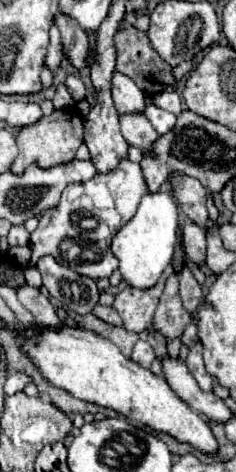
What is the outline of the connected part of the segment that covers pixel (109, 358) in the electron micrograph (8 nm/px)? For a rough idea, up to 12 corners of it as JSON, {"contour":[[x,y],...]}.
{"contour":[[64,326],[24,344],[72,396],[216,454],[204,416],[110,340]]}

